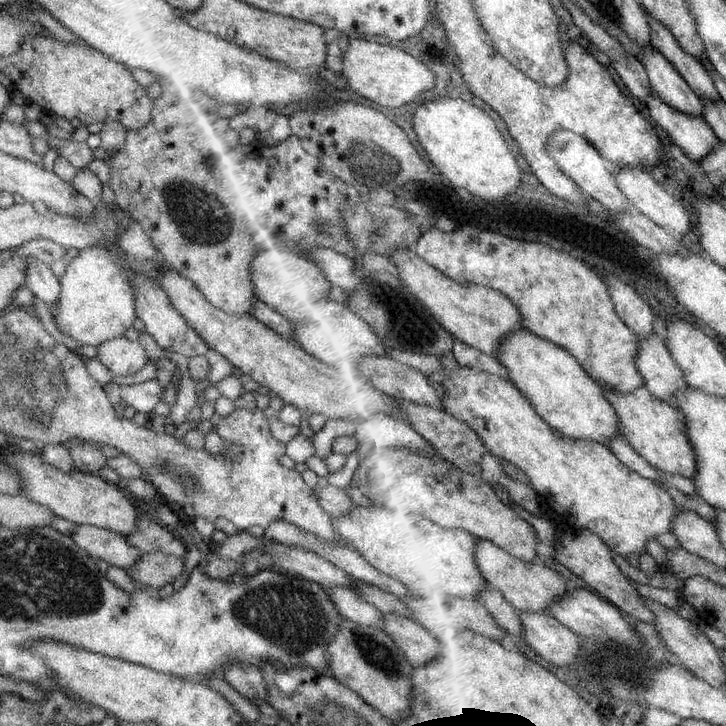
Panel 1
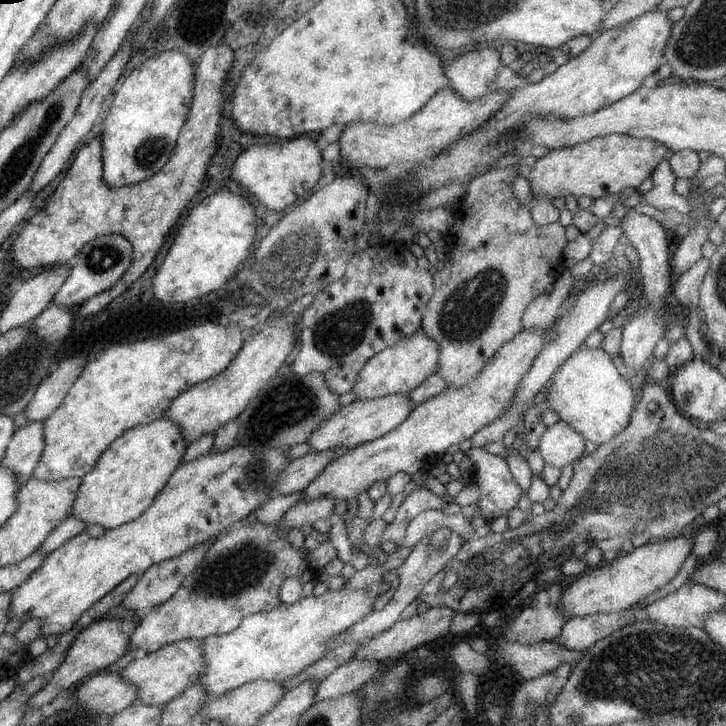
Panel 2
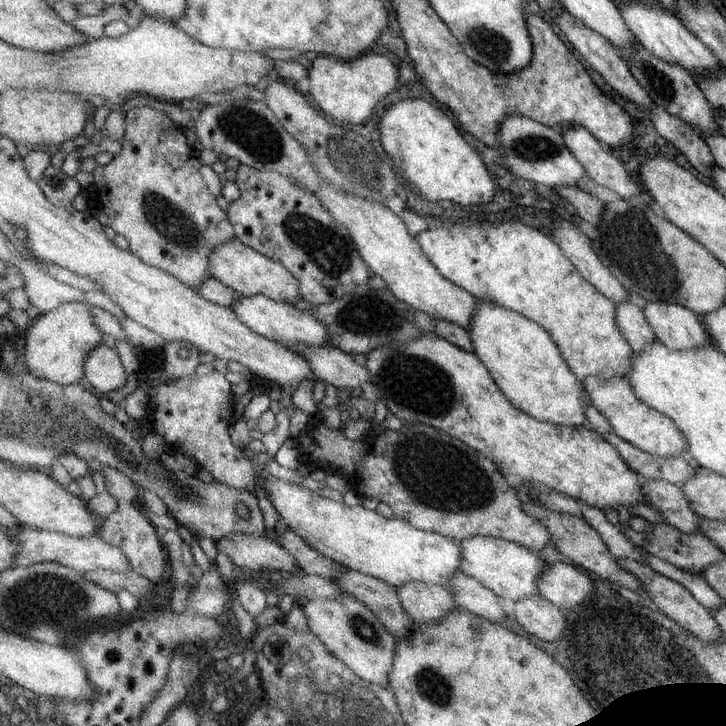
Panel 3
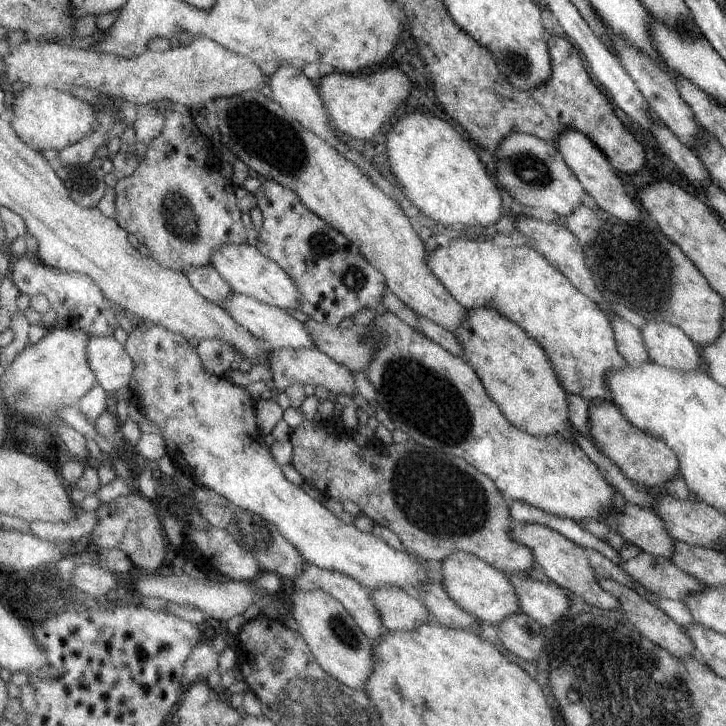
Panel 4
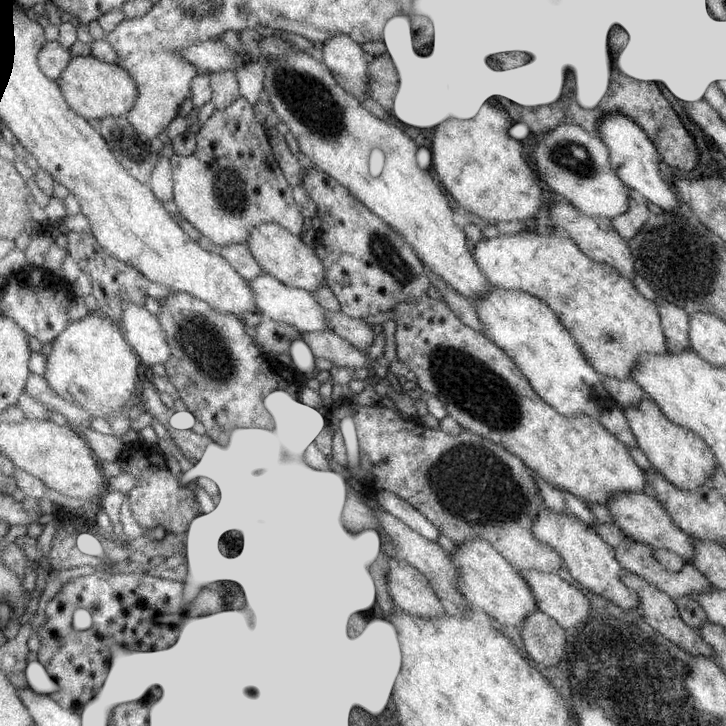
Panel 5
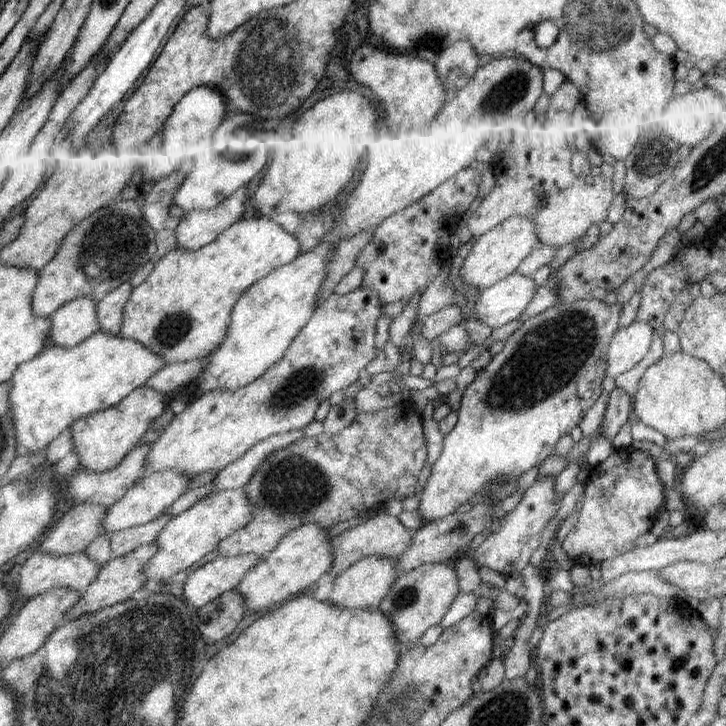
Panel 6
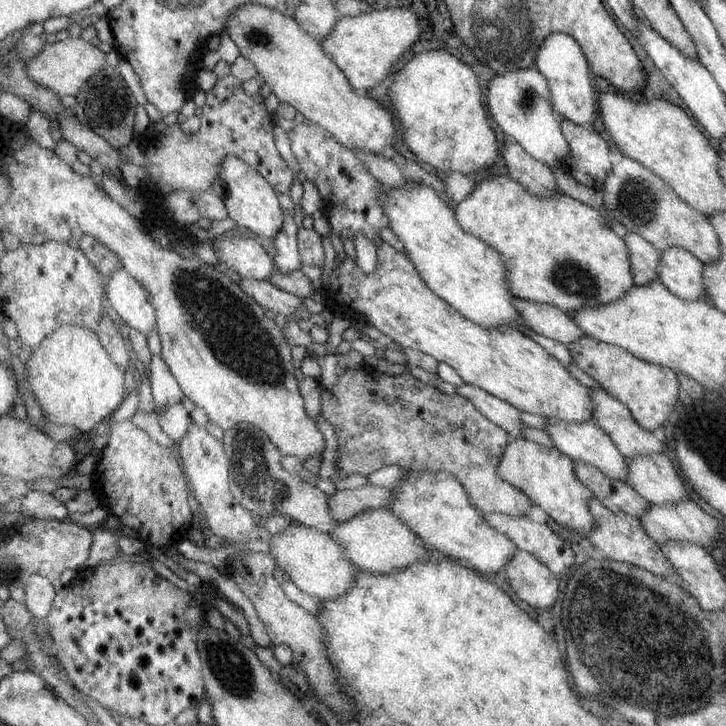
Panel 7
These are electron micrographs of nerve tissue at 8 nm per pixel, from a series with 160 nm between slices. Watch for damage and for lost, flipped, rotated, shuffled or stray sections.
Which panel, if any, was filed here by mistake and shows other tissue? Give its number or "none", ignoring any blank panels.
none

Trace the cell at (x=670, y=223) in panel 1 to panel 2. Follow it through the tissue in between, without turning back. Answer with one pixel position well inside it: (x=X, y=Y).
(x=33, y=297)

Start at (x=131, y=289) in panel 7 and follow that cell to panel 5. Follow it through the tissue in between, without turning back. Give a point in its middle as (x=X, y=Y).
(x=146, y=332)

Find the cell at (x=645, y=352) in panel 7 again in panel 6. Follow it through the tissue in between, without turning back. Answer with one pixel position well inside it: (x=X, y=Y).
(x=60, y=385)

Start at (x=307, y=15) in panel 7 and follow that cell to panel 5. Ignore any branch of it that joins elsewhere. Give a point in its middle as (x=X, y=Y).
(x=344, y=56)

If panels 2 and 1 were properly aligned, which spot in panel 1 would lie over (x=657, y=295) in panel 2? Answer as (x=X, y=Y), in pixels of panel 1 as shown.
(x=9, y=216)

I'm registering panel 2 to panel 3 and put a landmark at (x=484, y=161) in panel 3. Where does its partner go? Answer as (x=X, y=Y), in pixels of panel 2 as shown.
(x=175, y=259)

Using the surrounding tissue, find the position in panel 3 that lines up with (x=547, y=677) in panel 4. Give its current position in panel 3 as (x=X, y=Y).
(x=550, y=645)

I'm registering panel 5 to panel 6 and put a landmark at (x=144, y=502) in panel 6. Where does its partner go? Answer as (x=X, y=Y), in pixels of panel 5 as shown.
(x=624, y=511)

